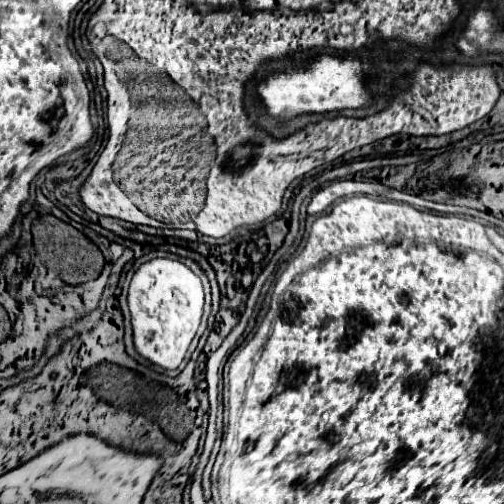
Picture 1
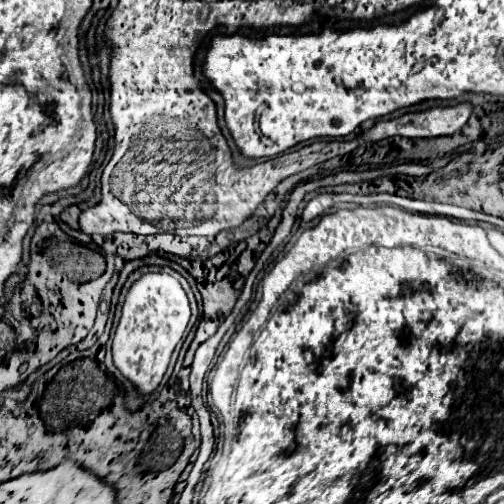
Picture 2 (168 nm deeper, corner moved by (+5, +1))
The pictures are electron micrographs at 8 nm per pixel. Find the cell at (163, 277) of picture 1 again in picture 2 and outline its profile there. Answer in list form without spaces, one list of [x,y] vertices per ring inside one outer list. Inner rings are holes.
[[[146,273],[132,283],[126,293],[120,325],[114,335],[112,355],[114,365],[122,375],[132,381],[140,393],[152,393],[170,363],[172,351],[182,339],[190,321],[190,303],[182,285],[168,273]]]

